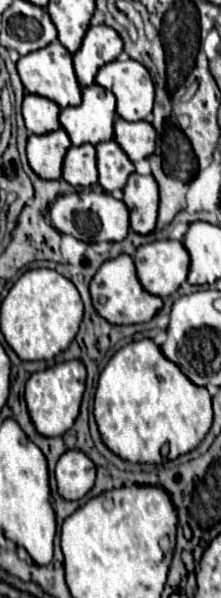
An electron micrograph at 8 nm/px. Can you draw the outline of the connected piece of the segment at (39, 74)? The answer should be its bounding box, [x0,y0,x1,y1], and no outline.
[16,41,81,107]

